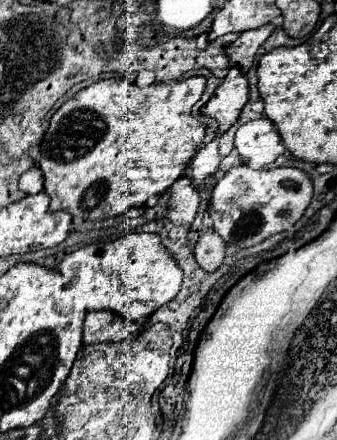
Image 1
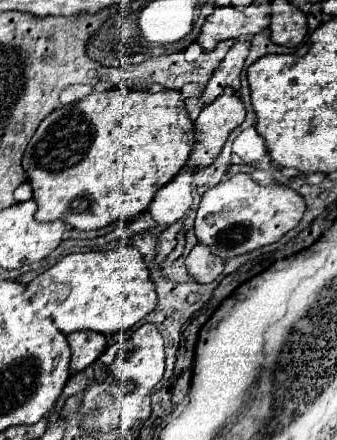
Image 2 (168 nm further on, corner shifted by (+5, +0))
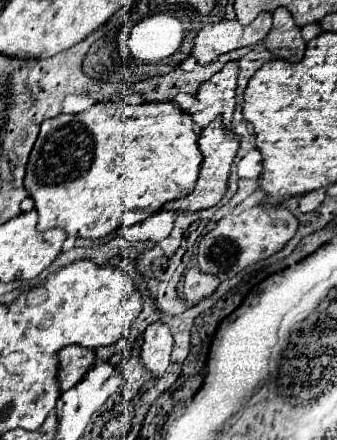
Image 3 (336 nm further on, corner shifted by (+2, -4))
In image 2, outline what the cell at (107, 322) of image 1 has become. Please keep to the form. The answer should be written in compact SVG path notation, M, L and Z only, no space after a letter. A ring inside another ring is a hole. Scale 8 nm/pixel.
M74 332L68 338L70 350L72 350L72 362L70 368L74 372L84 370L86 366L90 366L94 360L98 360L98 356L106 350L108 340L106 336L98 336L98 332Z

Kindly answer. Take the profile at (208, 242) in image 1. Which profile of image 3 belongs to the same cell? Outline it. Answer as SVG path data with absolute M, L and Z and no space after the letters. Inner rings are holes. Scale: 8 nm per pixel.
M193 266L191 270L185 272L185 280L183 280L183 302L191 308L195 306L197 302L201 302L203 298L211 296L219 286L219 280L217 276L211 276L211 274L203 274L199 270L199 266Z

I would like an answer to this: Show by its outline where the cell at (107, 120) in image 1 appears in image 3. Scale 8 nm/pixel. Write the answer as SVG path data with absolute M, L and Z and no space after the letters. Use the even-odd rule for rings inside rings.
M107 102L93 104L89 110L79 114L59 114L49 118L41 124L25 176L25 188L39 214L37 230L63 228L67 234L79 238L103 238L117 228L139 224L159 212L165 202L187 196L191 188L195 188L201 160L203 156L197 146L195 122L187 112L175 108L171 102L139 106Z

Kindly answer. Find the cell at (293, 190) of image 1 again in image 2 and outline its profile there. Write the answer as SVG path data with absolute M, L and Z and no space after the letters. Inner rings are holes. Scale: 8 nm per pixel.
M234 174L228 180L212 186L200 202L194 232L198 242L206 244L216 256L228 260L266 244L278 242L286 232L298 226L306 210L304 198L282 184L258 184L250 174Z

